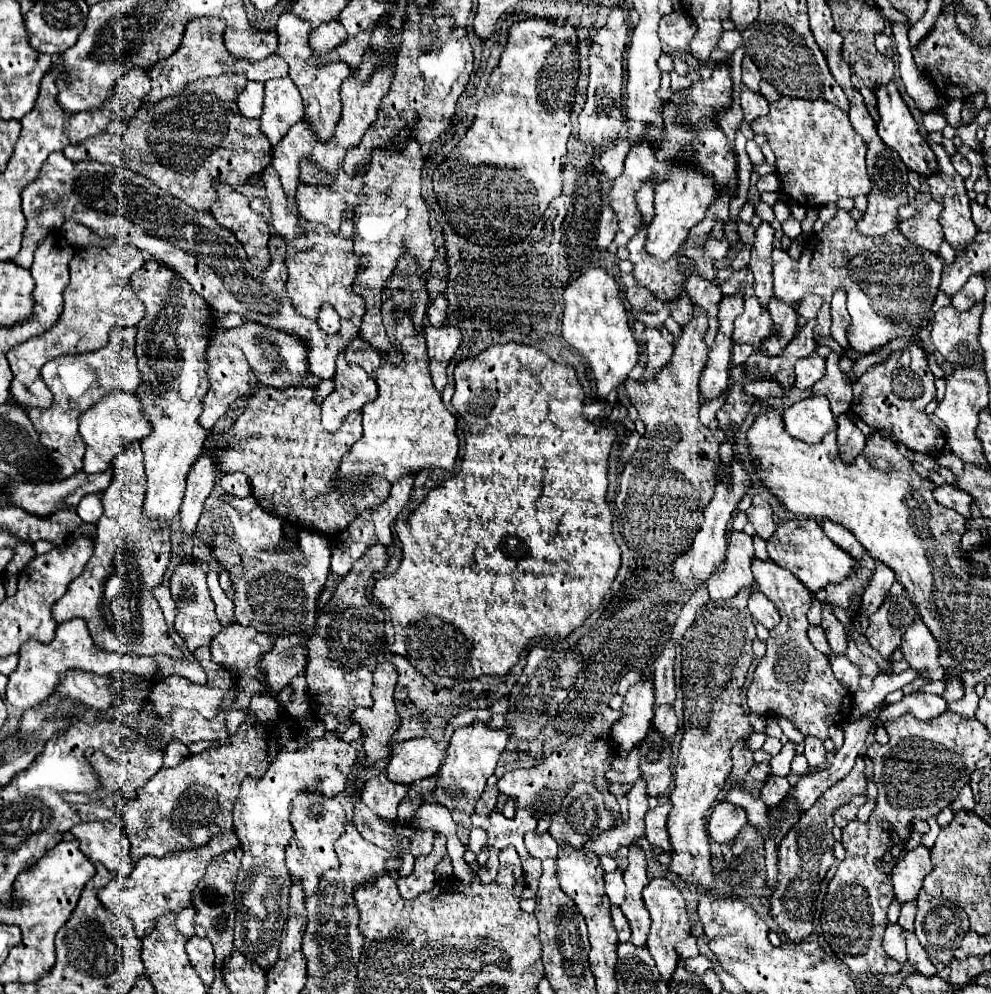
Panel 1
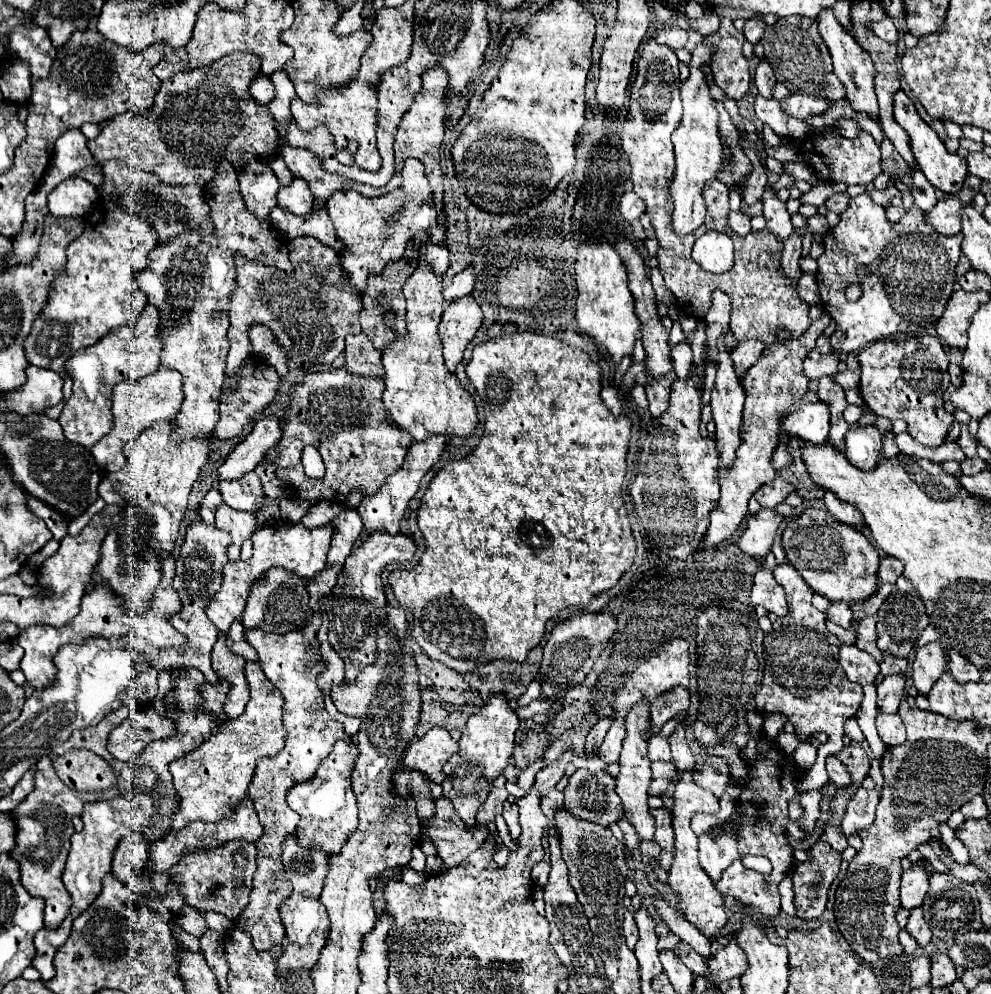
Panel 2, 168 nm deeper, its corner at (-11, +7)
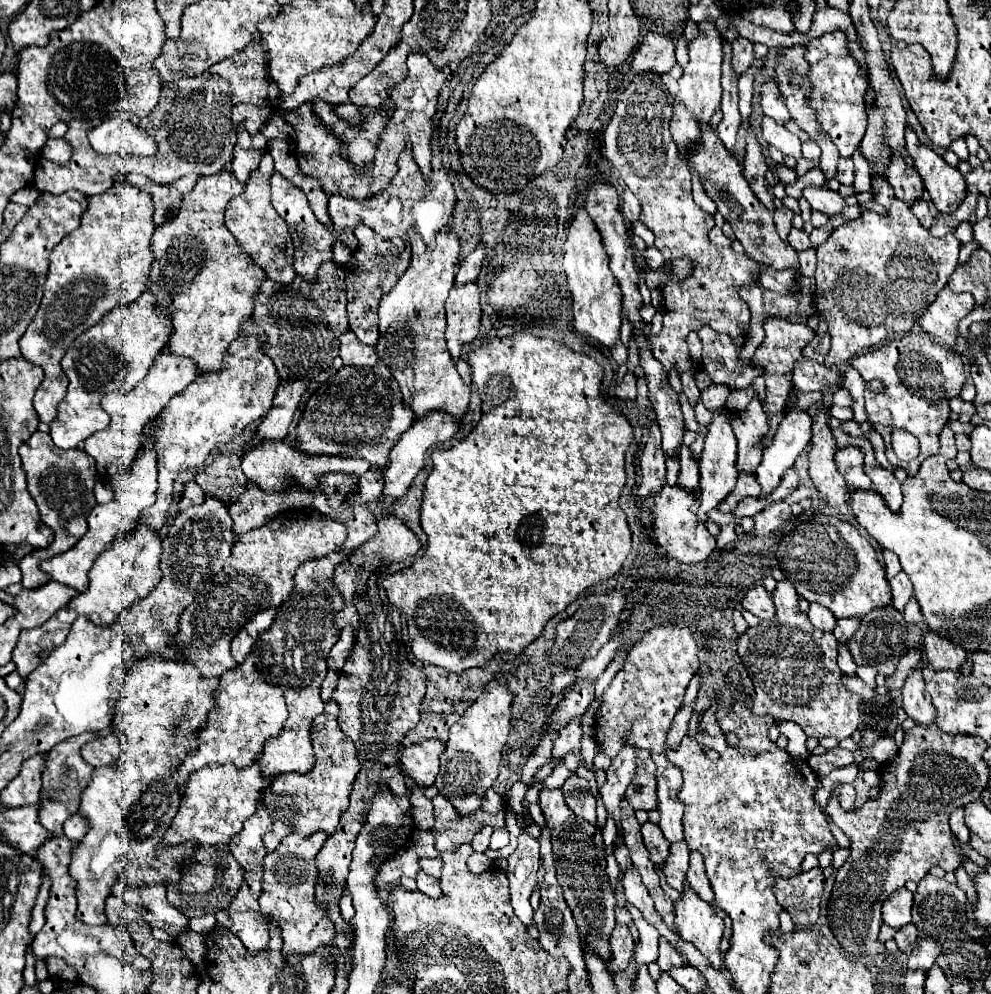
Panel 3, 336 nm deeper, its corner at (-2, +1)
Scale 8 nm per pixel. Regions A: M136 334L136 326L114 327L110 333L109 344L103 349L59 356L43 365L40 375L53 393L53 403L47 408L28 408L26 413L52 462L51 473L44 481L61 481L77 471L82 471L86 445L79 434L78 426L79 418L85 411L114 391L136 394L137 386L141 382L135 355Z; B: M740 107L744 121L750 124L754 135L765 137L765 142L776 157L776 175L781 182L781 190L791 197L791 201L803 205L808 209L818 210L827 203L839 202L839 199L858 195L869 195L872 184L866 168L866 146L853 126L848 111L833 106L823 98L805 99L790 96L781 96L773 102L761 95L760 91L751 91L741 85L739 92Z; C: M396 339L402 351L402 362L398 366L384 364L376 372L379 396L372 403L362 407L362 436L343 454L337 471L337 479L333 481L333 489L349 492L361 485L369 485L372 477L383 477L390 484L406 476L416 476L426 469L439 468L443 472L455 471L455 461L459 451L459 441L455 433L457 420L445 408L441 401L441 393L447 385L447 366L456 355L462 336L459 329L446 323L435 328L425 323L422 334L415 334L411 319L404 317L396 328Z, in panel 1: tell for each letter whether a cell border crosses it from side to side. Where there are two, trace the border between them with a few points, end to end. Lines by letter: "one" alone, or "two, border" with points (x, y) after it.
A: one
B: two, border (770, 102), (766, 113), (756, 117), (750, 124)
C: two, border (423, 333), (431, 382), (440, 394)

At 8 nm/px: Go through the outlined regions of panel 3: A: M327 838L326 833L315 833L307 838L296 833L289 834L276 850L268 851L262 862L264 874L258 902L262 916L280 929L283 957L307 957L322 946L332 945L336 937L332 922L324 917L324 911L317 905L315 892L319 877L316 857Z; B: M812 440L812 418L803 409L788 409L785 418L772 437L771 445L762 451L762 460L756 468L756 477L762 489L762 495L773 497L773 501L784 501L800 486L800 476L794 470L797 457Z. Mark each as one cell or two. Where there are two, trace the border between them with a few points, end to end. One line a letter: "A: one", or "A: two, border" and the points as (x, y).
A: one
B: two, border (792, 467), (783, 475), (779, 484), (770, 494)

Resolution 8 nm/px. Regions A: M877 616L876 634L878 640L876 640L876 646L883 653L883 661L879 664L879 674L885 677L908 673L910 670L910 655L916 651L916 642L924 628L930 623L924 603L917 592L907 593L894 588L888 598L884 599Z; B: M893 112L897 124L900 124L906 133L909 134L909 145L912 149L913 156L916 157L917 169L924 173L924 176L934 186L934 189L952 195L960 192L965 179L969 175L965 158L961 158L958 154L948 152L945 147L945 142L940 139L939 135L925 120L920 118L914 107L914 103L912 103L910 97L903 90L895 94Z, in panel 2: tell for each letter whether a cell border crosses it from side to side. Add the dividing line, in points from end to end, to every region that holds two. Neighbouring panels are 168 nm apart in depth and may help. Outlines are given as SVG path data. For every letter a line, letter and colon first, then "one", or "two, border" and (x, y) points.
A: two, border (883, 654), (889, 653), (896, 657), (908, 659)
B: one

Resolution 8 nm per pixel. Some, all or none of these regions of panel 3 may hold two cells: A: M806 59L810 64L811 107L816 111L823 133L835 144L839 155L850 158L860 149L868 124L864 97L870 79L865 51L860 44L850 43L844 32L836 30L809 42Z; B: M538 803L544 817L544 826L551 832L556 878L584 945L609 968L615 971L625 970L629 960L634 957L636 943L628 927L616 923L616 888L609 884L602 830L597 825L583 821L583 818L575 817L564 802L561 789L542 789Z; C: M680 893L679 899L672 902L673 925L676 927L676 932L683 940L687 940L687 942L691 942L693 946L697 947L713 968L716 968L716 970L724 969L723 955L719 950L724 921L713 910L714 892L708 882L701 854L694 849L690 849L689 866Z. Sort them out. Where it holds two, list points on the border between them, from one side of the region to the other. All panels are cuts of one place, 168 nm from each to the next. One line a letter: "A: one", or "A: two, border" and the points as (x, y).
A: two, border (849, 42), (847, 48), (850, 55), (857, 62), (858, 66), (868, 74)
B: two, border (616, 923), (609, 939), (610, 952), (612, 954), (611, 967)
C: two, border (686, 879), (694, 891), (711, 904)

